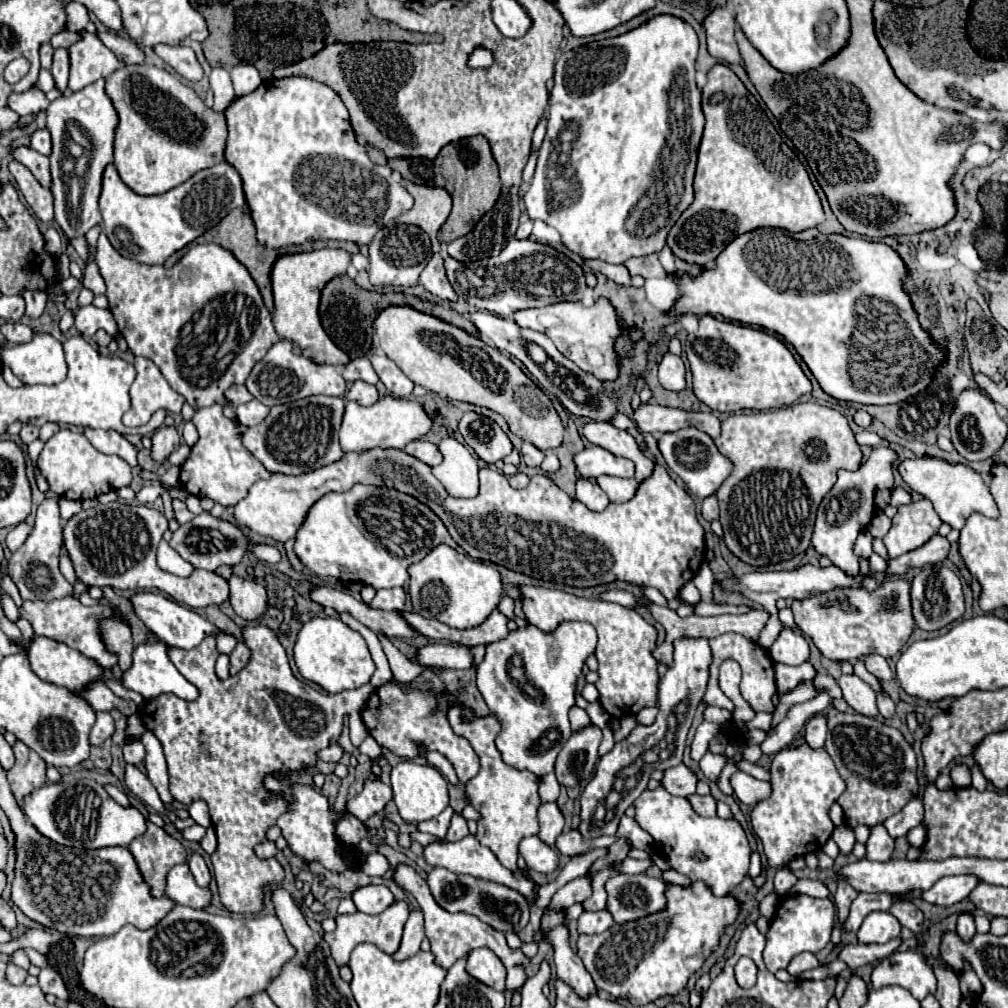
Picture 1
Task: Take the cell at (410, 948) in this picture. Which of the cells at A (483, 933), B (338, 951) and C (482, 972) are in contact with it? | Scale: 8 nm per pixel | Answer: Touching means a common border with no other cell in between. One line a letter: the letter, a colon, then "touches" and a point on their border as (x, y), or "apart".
A: touches (424, 922)
B: touches (402, 934)
C: apart

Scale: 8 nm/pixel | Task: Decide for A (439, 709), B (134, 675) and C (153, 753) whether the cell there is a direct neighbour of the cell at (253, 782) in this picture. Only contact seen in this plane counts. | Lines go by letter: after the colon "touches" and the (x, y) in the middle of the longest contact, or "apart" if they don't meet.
A: touches (367, 700)
B: touches (184, 677)
C: touches (165, 761)

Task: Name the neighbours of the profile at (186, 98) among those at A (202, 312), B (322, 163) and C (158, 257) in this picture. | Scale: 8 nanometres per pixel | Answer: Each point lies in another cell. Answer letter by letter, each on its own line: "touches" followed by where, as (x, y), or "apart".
A: apart
B: touches (227, 134)
C: touches (164, 192)

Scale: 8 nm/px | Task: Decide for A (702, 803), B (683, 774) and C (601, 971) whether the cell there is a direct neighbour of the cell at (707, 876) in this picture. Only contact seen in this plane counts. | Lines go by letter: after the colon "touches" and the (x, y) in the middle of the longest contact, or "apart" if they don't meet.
A: touches (696, 812)
B: touches (671, 793)
C: touches (709, 889)

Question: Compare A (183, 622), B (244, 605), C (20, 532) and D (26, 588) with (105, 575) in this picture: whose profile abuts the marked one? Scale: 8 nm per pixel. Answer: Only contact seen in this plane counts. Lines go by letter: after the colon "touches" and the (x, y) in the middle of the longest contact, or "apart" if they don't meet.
A: touches (177, 601)
B: touches (228, 590)
C: apart
D: touches (62, 534)

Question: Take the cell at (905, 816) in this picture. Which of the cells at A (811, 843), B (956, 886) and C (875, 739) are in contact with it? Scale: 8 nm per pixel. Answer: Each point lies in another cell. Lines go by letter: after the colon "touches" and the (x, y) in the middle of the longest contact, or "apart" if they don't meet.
A: apart
B: apart
C: touches (899, 809)

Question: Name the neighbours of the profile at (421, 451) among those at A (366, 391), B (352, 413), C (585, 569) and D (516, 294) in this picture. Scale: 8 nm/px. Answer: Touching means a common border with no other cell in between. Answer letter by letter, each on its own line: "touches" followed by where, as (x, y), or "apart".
A: apart
B: touches (409, 442)
C: touches (417, 458)
D: apart

